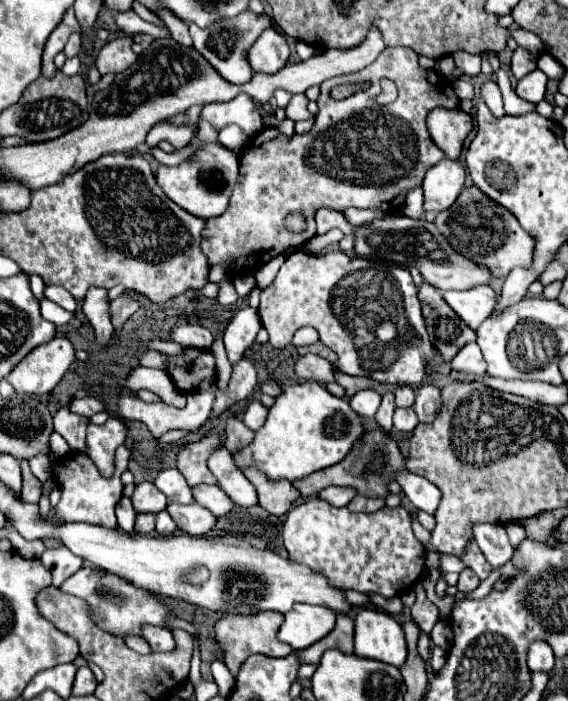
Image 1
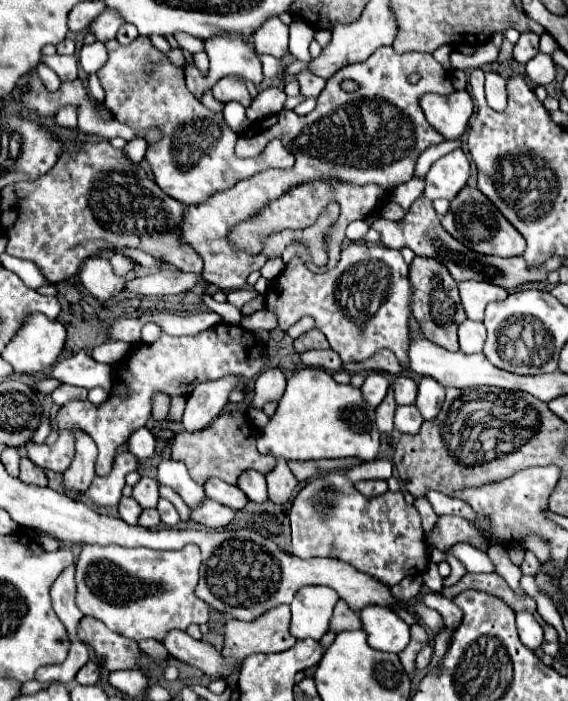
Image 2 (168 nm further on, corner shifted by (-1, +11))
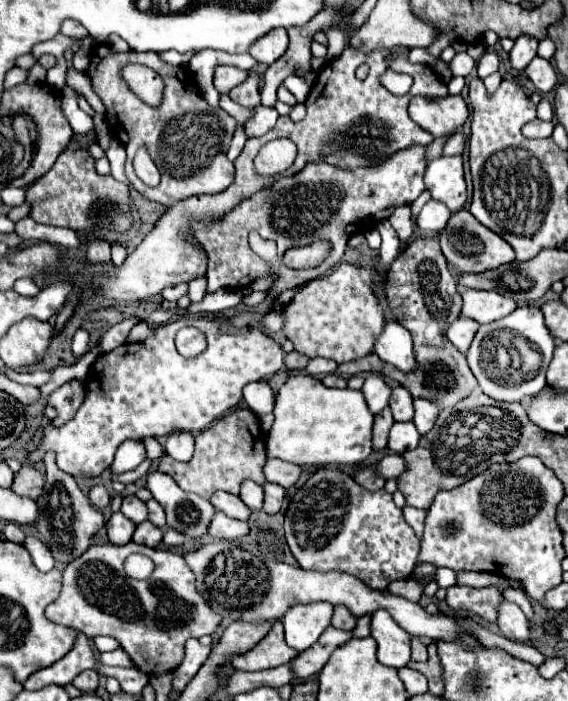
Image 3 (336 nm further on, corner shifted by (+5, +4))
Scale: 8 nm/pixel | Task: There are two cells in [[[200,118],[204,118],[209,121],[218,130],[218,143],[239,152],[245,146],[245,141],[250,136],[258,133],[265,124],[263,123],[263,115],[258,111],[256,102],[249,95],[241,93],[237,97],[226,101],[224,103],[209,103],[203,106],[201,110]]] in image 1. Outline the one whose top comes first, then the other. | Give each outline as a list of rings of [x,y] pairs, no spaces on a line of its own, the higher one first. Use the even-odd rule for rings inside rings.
[[[244,93],[231,101],[203,106],[200,118],[209,121],[217,130],[222,130],[226,125],[238,125],[248,136],[255,135],[265,126],[256,102]]]
[[[226,125],[222,127],[222,130],[218,130],[218,143],[239,152],[245,146],[245,141],[249,139],[250,136],[246,135],[238,125]]]

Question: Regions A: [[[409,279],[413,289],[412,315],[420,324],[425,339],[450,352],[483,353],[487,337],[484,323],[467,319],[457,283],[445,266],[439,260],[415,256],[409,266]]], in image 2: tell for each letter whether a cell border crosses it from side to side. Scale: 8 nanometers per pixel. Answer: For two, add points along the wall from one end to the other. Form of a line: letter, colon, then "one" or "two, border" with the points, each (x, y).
A: two, border (467, 319), (457, 327), (459, 350)

